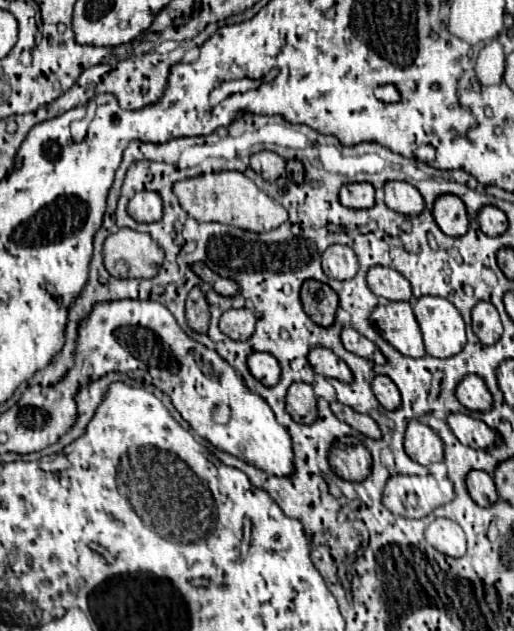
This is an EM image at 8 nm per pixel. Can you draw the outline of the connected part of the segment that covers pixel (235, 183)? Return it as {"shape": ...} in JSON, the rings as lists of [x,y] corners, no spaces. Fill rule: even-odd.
{"shape":[[[221,171],[183,179],[173,185],[173,193],[177,195],[181,207],[197,221],[217,221],[245,231],[263,233],[279,227],[281,221],[287,219],[287,211],[239,171]]]}

